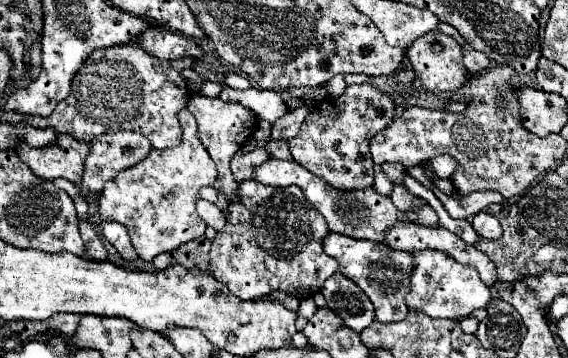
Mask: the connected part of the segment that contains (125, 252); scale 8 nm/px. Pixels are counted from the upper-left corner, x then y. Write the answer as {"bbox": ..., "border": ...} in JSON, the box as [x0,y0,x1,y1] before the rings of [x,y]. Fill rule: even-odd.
{"bbox":[100,222,138,262],"border":[[[100,222],[100,232],[120,252],[120,256],[126,262],[132,262],[132,260],[138,258],[138,254],[134,252],[134,248],[130,244],[128,230],[122,224],[118,224],[118,222]]]}

